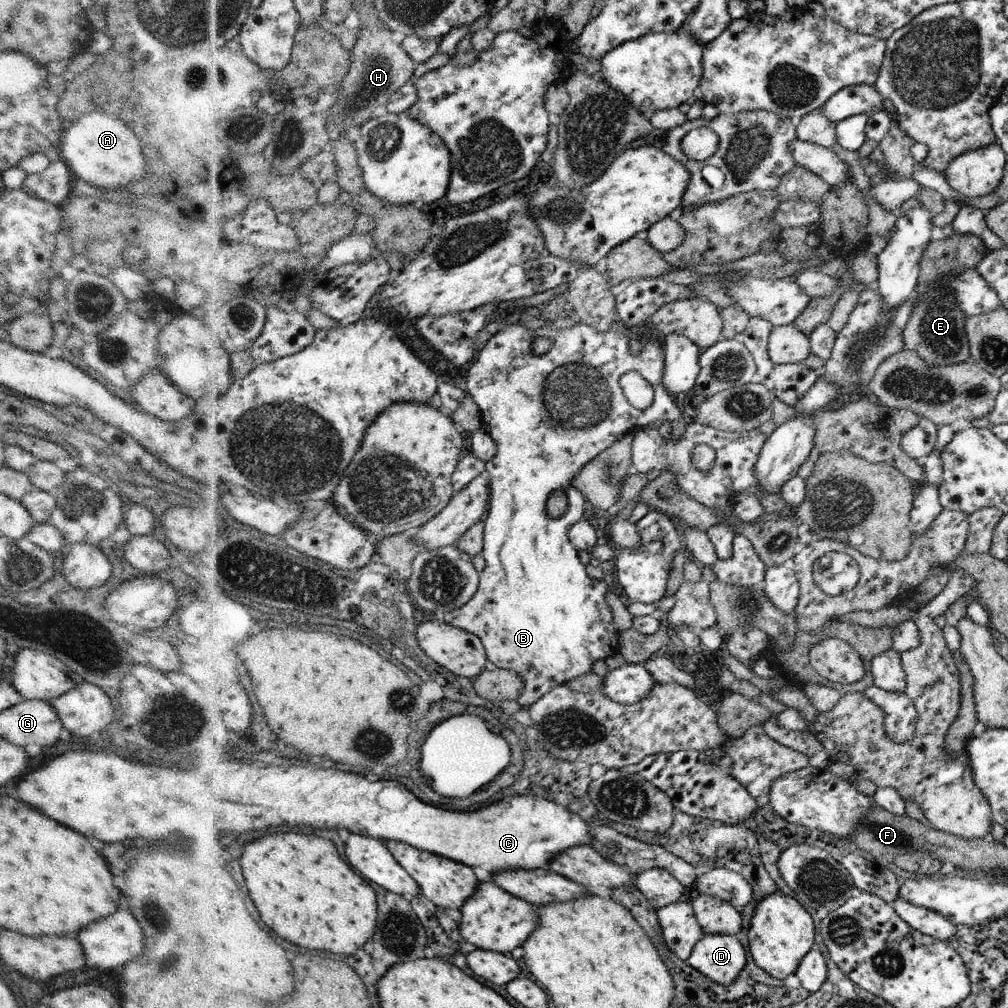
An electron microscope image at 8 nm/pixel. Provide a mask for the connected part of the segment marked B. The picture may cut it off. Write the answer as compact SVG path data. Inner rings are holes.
M508 323L508 326L500 328L490 340L486 342L486 346L478 351L476 358L473 362L466 367L467 369L467 391L470 396L474 398L474 402L478 404L481 412L481 424L484 431L488 432L492 437L492 440L496 443L496 456L493 460L486 462L486 471L492 476L492 502L491 509L488 510L488 516L484 519L484 530L483 530L483 551L482 556L486 567L480 574L480 582L478 583L478 590L476 594L470 598L462 608L456 608L454 612L445 614L444 620L456 628L461 628L466 632L475 634L483 642L483 647L487 652L487 658L500 669L506 669L516 672L522 680L524 680L524 688L522 688L521 695L517 698L518 704L524 708L528 708L530 705L534 705L538 698L542 698L544 694L550 692L554 686L562 685L565 682L570 682L579 676L584 674L592 673L592 666L594 662L598 660L606 660L608 656L614 656L619 652L618 648L618 630L614 626L614 616L612 616L612 610L606 602L606 592L608 592L609 584L607 581L602 580L594 582L590 580L590 576L586 574L582 561L578 560L578 554L576 554L576 548L574 544L568 540L568 530L571 530L572 526L575 526L576 522L580 521L580 518L584 516L584 510L586 510L586 502L582 498L582 493L574 486L572 486L572 480L576 478L576 474L580 474L580 470L584 470L584 466L588 466L588 462L592 462L598 454L603 453L609 446L612 446L612 442L618 441L618 434L622 434L624 430L628 430L629 433L634 433L641 428L650 426L659 426L663 422L670 422L679 416L686 416L689 420L690 417L687 413L682 412L680 406L674 406L670 394L666 392L666 388L663 385L663 374L666 369L666 363L664 362L664 344L663 339L657 335L651 338L644 338L642 340L641 353L632 354L630 350L630 344L628 344L629 338L624 336L616 330L608 330L608 332L597 331L592 326L586 326L580 323L572 328L566 328L566 330L557 330L552 328L540 328L540 329L528 329L524 325L515 325ZM540 336L546 336L546 338L552 339L552 348L544 354L544 356L538 356L532 352L532 342ZM627 372L638 372L642 378L648 381L648 384L654 388L654 398L652 404L646 408L646 410L638 410L634 408L628 399L625 398L624 391L619 385L620 377ZM560 490L567 496L568 508L566 508L566 514L562 518L551 518L546 511L546 502L550 498L552 492Z

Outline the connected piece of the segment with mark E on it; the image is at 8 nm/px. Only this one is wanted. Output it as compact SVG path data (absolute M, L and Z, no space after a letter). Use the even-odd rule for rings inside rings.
M964 234L958 238L943 238L930 240L922 260L920 260L920 276L913 294L916 296L916 306L912 310L912 318L908 318L908 326L904 328L903 338L905 348L914 350L928 366L954 366L971 358L970 346L966 338L966 315L956 304L954 290L948 288L948 280L958 276L962 270L972 270L983 260L986 250L980 236Z

